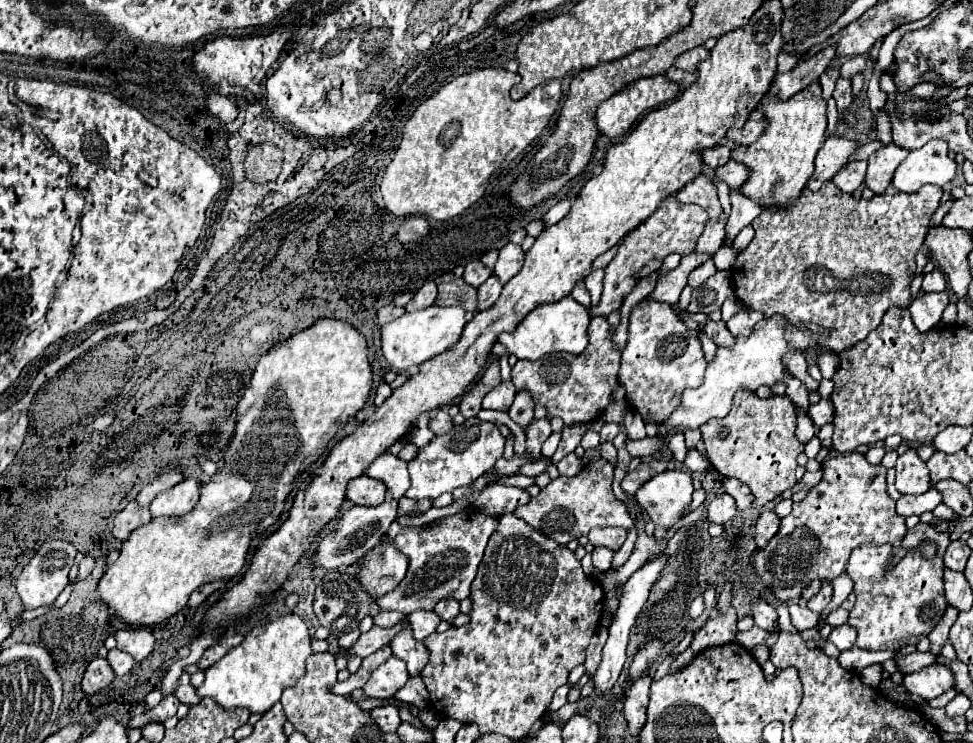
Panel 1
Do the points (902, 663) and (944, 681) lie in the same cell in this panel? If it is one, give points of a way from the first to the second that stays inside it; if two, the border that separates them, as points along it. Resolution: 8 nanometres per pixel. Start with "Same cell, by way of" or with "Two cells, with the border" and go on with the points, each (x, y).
Two cells, with the border (904, 675), (917, 672), (917, 670), (921, 670), (922, 667), (925, 667), (926, 665), (929, 665), (930, 663), (933, 663), (935, 661)

